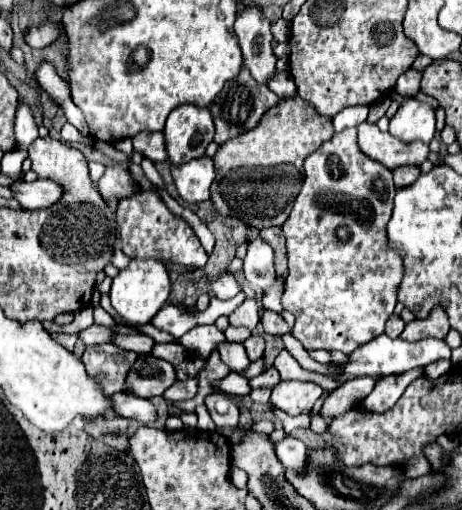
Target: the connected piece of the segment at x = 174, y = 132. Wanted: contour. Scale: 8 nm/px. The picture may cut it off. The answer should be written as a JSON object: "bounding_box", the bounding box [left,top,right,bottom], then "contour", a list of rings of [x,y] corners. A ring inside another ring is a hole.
{"bounding_box":[164,105,214,167],"contour":[[[182,105],[176,107],[166,121],[164,137],[168,161],[174,167],[180,167],[192,159],[204,155],[206,145],[212,141],[214,123],[208,107]]]}

